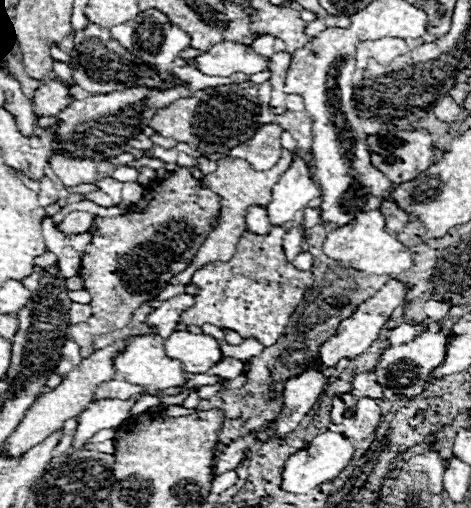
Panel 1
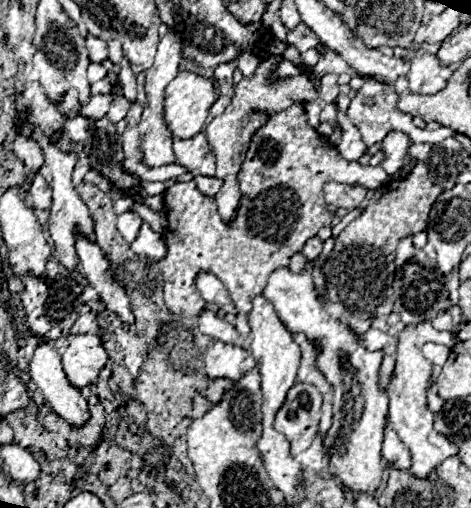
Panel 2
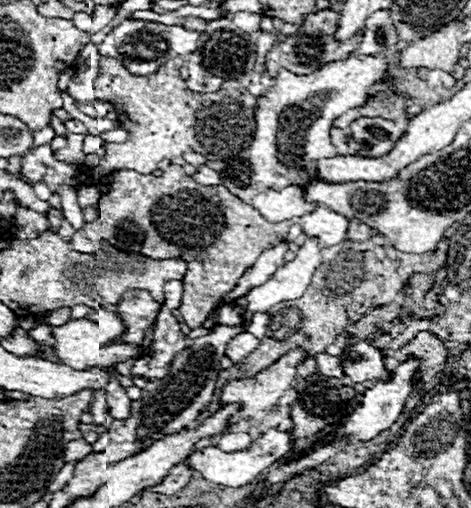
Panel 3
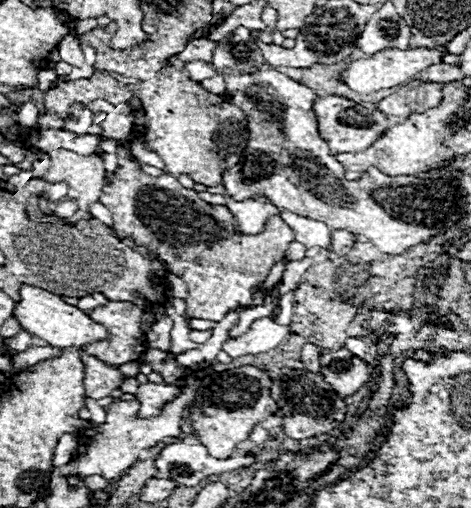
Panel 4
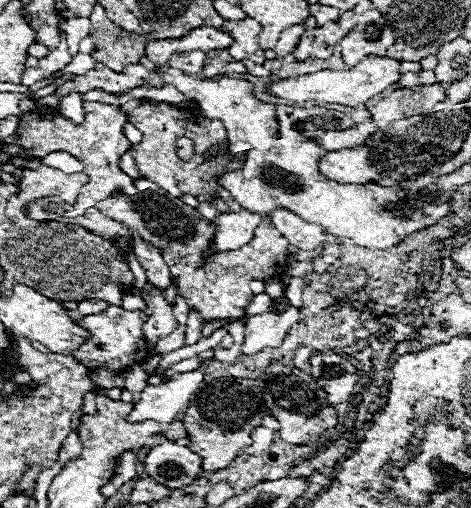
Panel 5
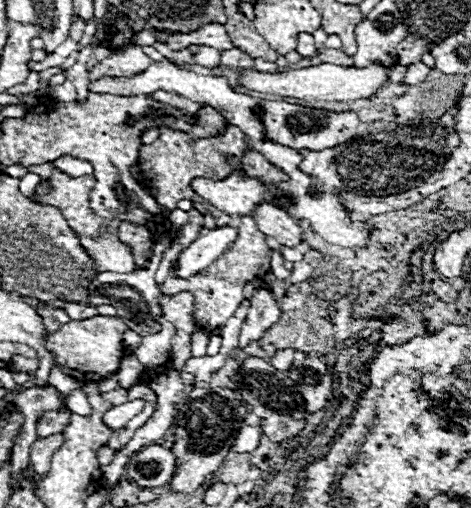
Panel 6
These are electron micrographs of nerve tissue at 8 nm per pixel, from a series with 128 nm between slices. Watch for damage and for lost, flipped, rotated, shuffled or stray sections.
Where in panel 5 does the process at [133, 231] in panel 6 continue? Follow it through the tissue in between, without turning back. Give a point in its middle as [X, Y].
[155, 268]

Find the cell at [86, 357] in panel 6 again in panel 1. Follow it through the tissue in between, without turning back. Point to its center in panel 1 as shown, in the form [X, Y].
[167, 316]

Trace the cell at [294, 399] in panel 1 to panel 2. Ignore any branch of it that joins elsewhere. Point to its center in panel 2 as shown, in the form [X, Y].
[66, 210]

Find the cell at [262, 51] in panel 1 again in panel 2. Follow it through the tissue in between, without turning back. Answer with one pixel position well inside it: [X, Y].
[438, 355]

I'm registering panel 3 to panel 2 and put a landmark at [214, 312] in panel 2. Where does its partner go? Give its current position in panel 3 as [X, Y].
[296, 250]

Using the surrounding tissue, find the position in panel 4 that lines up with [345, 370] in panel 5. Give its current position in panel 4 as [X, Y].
[343, 366]

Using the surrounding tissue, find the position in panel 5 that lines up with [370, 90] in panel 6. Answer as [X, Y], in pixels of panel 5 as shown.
[360, 93]

